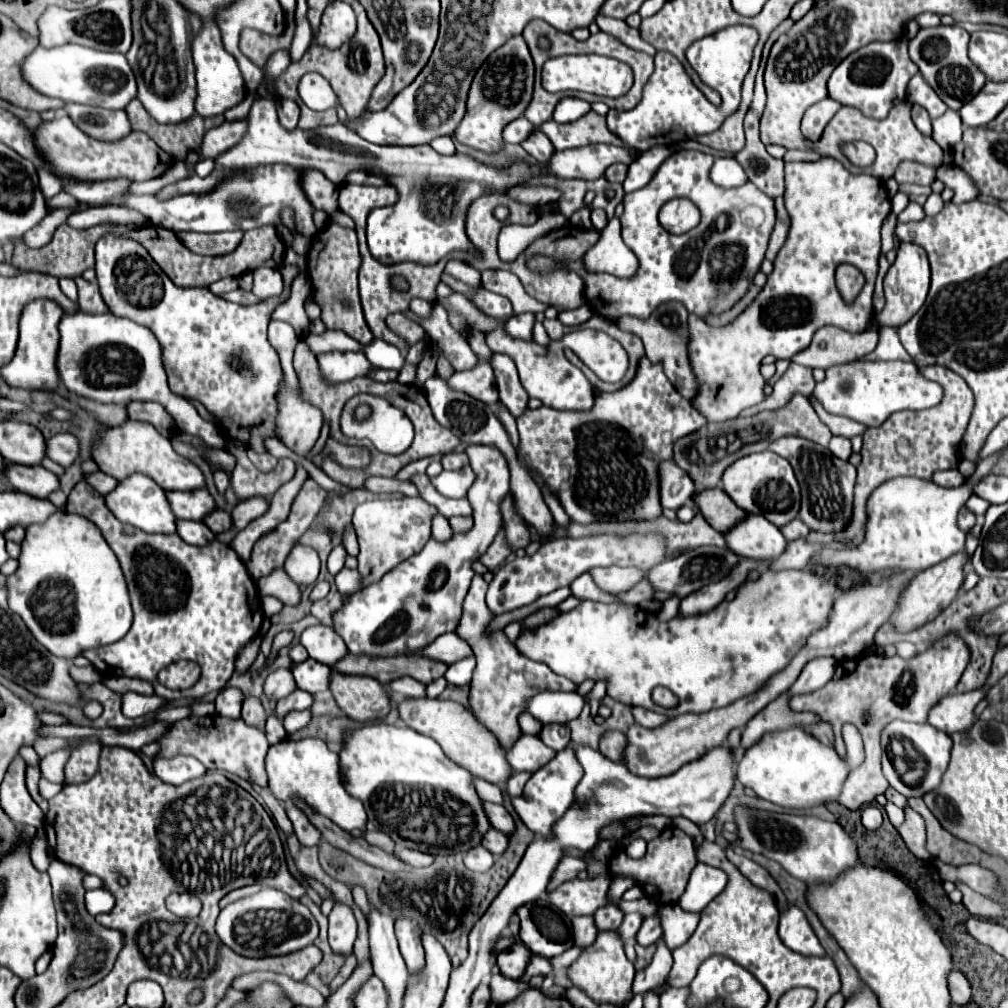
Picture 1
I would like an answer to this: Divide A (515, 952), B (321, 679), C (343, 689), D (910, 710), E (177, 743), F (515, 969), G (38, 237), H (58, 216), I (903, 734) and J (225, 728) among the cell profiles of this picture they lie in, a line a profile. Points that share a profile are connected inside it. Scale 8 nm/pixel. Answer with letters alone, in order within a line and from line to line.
A F
B
C
D
E J
G H
I

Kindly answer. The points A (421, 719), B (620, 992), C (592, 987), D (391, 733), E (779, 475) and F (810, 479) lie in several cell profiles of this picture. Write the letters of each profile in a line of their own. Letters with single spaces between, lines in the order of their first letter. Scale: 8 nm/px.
A
B C
D
E
F

